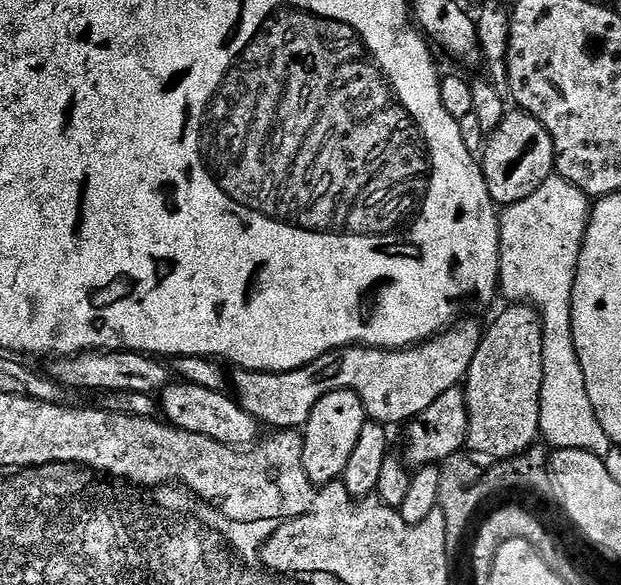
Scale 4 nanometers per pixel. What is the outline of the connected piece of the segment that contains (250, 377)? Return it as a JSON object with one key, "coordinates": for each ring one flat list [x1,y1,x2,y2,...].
{"coordinates":[[464,319,459,322,455,327,449,327,440,333,437,337,431,337,429,341,422,341,419,345,411,346,407,349,374,349,366,345,348,345,344,349,335,349,326,355,322,355,318,359,314,359,310,363,306,363,302,367,298,367,294,371,282,371,281,373,257,373,251,369,237,368,231,374,230,381,234,386,234,396,240,405,246,411,250,411,250,415,254,415,256,421,260,422,261,426,271,428,276,431,296,431,307,423,310,419,310,411,314,411,314,407,318,403,318,399,322,399,326,395,330,395,336,389,349,389,358,395,358,399,362,399,364,404,365,414,373,421,379,421,385,427,393,427,392,425,403,426,405,423,417,417,422,411,426,411,426,407,430,407,430,403,434,403,434,399,438,399,438,395,446,395,446,391,457,388,463,382,464,378,468,375,468,368,470,363,474,363,474,355,480,346,480,339,482,336,482,325,476,321,468,321]]}

